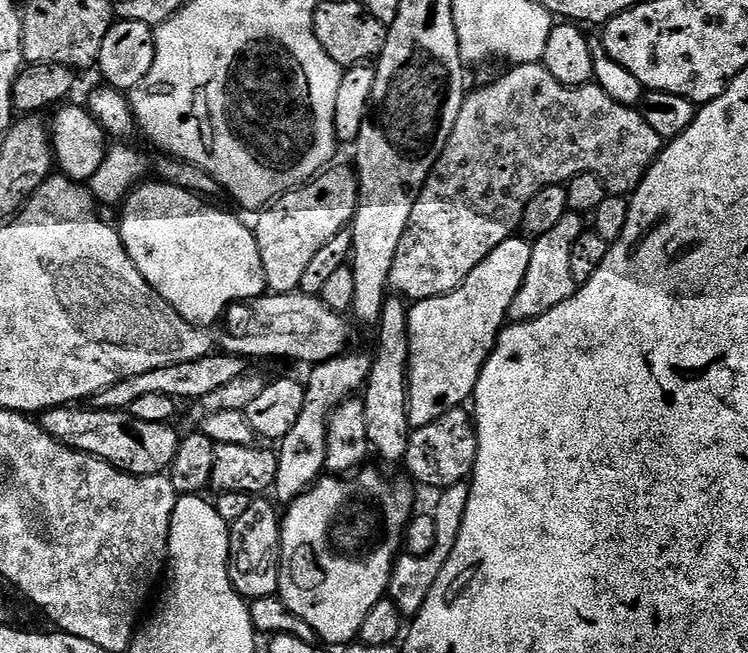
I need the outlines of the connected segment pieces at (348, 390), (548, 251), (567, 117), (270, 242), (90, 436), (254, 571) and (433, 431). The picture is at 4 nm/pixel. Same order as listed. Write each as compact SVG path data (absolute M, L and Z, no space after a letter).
M345 351L343 356L336 356L324 364L317 364L311 369L312 372L304 384L304 401L302 402L302 414L298 414L298 422L294 422L294 430L286 434L279 441L278 455L278 478L274 485L275 499L281 505L293 504L302 493L308 491L321 476L326 472L326 450L328 449L328 420L332 417L332 411L343 401L355 397L368 382L368 375L372 369L372 356L364 352Z
M570 210L547 234L537 236L531 241L530 267L526 269L526 278L522 278L522 286L518 286L518 294L514 294L514 302L510 302L508 320L511 323L521 324L524 320L538 318L554 310L554 306L562 306L562 302L576 294L578 285L570 270L570 254L574 251L574 242L578 242L585 230L585 217Z
M543 63L518 64L507 70L509 72L502 73L493 84L488 84L485 88L478 89L477 92L469 91L464 97L462 110L458 110L458 118L454 121L454 130L450 130L450 138L446 138L446 146L438 162L434 162L424 188L418 194L414 202L414 211L410 213L410 222L406 222L406 234L402 234L402 242L398 242L398 254L394 254L394 266L390 270L390 282L388 283L389 289L395 295L415 302L428 300L431 296L445 296L447 292L453 292L495 248L502 246L502 242L513 239L517 235L526 206L530 198L538 194L538 190L555 184L567 185L568 181L573 180L578 174L589 172L602 178L605 188L611 195L628 196L635 193L638 185L644 180L645 174L652 169L652 165L659 160L664 150L666 142L650 126L650 122L646 122L643 112L614 102L614 98L610 98L610 94L606 94L606 90L602 90L595 82L581 84L579 88L571 88L558 82L558 78L554 78L554 74L550 74L550 70L544 67Z
M329 167L308 183L284 193L259 213L260 221L254 224L254 231L269 293L297 291L302 273L314 254L318 254L334 234L345 231L356 216L356 208L360 204L360 182L351 167L336 167Z
M88 406L50 408L39 417L38 423L55 440L113 464L120 472L129 472L132 476L158 476L171 469L182 439L171 423L142 422L128 410L105 412L95 406L84 407Z
M268 498L253 499L252 505L242 513L242 518L238 518L238 522L230 525L228 533L228 573L236 593L248 602L258 598L275 596L280 590L280 526L282 516L279 511L276 513L277 505L271 499L269 499L270 501L264 499Z
M465 407L451 408L446 414L440 415L434 422L415 427L408 437L407 454L404 466L407 466L409 477L430 488L450 488L463 479L469 479L477 462L477 432L473 415Z

